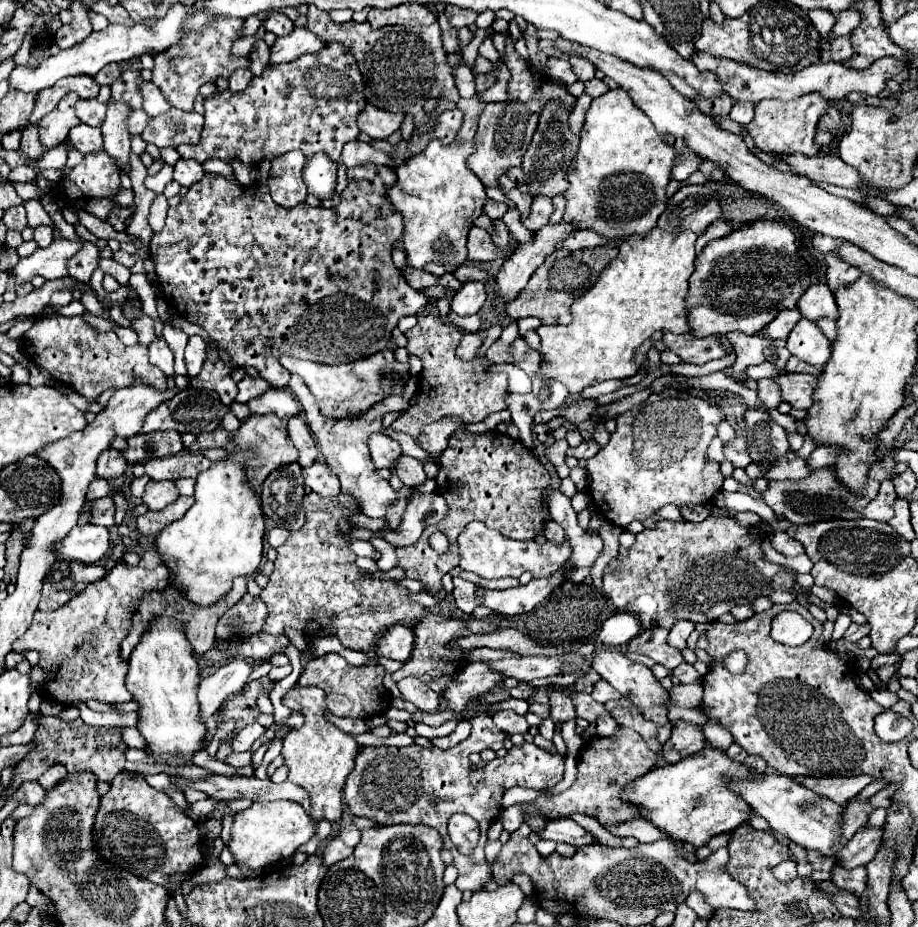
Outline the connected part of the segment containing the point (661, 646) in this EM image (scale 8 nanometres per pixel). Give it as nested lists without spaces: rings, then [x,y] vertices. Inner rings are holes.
[[[663,627],[641,631],[637,637],[633,637],[629,641],[629,651],[647,655],[647,657],[655,659],[657,663],[665,665],[669,671],[673,671],[683,661],[683,657],[681,657],[679,649],[675,649],[667,643],[667,633],[669,631]]]

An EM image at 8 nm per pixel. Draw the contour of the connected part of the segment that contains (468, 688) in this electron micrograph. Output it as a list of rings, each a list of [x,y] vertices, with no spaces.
[[[487,661],[469,663],[467,669],[459,675],[459,681],[455,681],[455,685],[451,685],[451,689],[447,689],[443,699],[447,699],[449,709],[463,711],[469,699],[475,699],[475,697],[495,689],[505,679],[507,679],[507,675],[493,671],[487,665]]]

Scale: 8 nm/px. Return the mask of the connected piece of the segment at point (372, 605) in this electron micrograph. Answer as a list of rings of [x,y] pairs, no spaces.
[[[309,493],[303,497],[303,509],[307,517],[305,525],[299,531],[291,531],[287,541],[277,549],[275,571],[259,595],[269,609],[263,631],[285,635],[285,627],[293,627],[305,635],[305,627],[309,633],[331,629],[347,649],[367,653],[387,627],[405,619],[415,623],[425,615],[425,607],[415,603],[411,591],[395,579],[375,579],[359,573],[355,565],[357,555],[349,547],[351,537],[343,535],[357,529],[351,525],[351,517],[363,513],[353,495],[319,497]]]

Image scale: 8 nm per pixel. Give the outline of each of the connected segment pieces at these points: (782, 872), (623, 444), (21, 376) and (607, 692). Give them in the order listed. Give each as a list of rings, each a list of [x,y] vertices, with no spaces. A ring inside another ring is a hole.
[[[787,859],[787,861],[779,863],[779,865],[773,869],[773,873],[775,873],[775,877],[777,877],[779,881],[791,881],[791,879],[797,877],[795,867],[797,867],[797,863],[795,863],[793,859]]]
[[[663,391],[651,395],[641,407],[635,407],[617,417],[617,429],[609,443],[599,449],[599,453],[587,459],[587,471],[591,477],[589,493],[607,521],[627,527],[635,519],[647,519],[655,515],[665,505],[685,507],[685,505],[707,505],[713,501],[723,483],[719,465],[709,461],[707,447],[717,435],[717,423],[723,421],[723,413],[709,405],[701,397],[693,397],[687,391]]]
[[[16,363],[12,367],[11,382],[13,384],[28,384],[29,382],[29,372],[26,368],[22,367],[20,364]]]
[[[599,679],[593,687],[593,699],[599,703],[607,703],[609,699],[621,699],[621,693],[615,693],[615,689],[611,689],[611,685],[607,685],[607,681]]]

